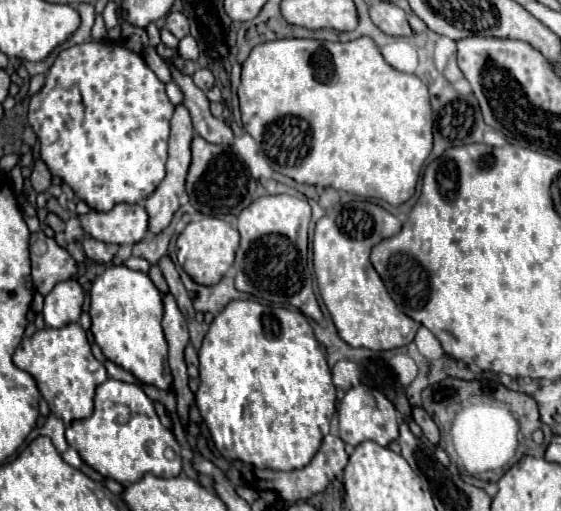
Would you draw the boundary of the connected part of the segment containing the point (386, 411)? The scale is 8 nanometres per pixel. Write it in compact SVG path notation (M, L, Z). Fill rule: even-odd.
M358 385L346 391L338 409L338 421L340 421L340 439L354 447L364 441L376 441L378 445L386 447L390 441L398 439L398 411L380 391L370 389L366 385Z

